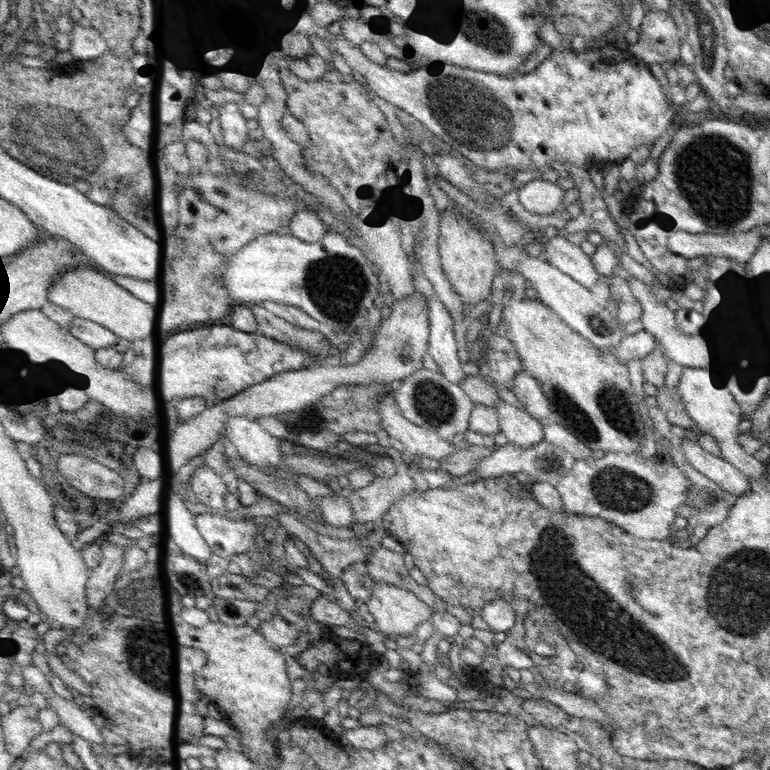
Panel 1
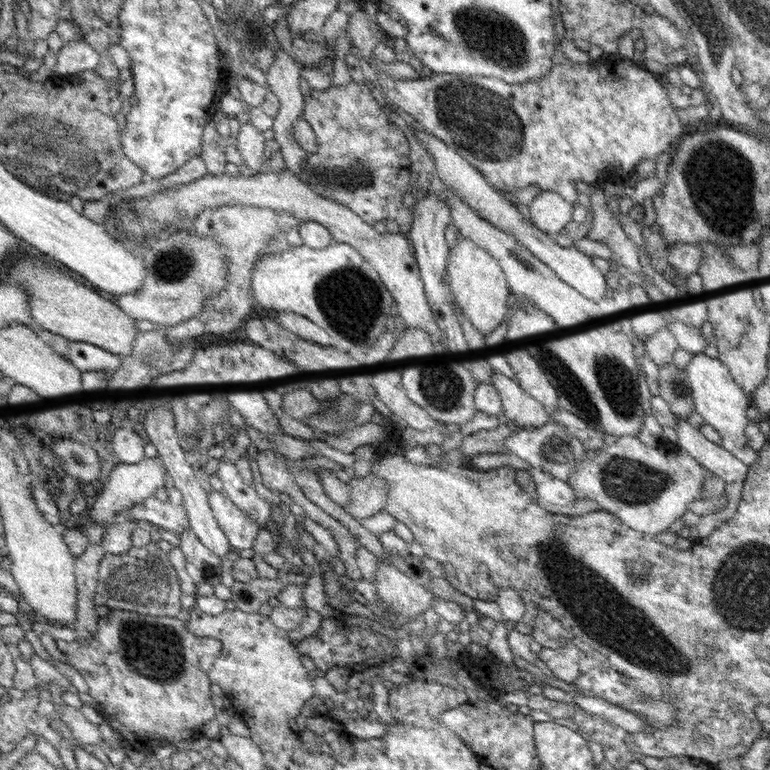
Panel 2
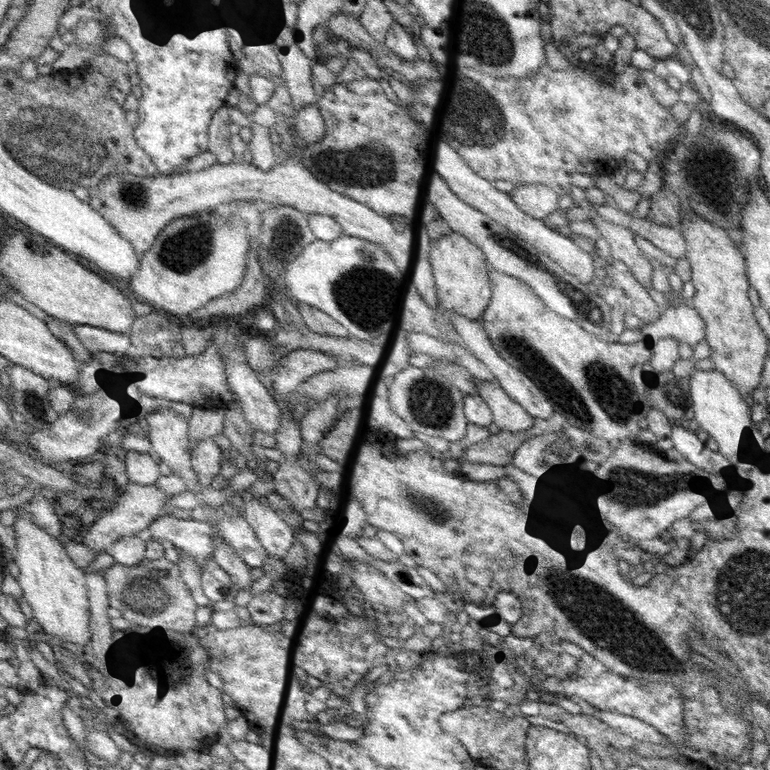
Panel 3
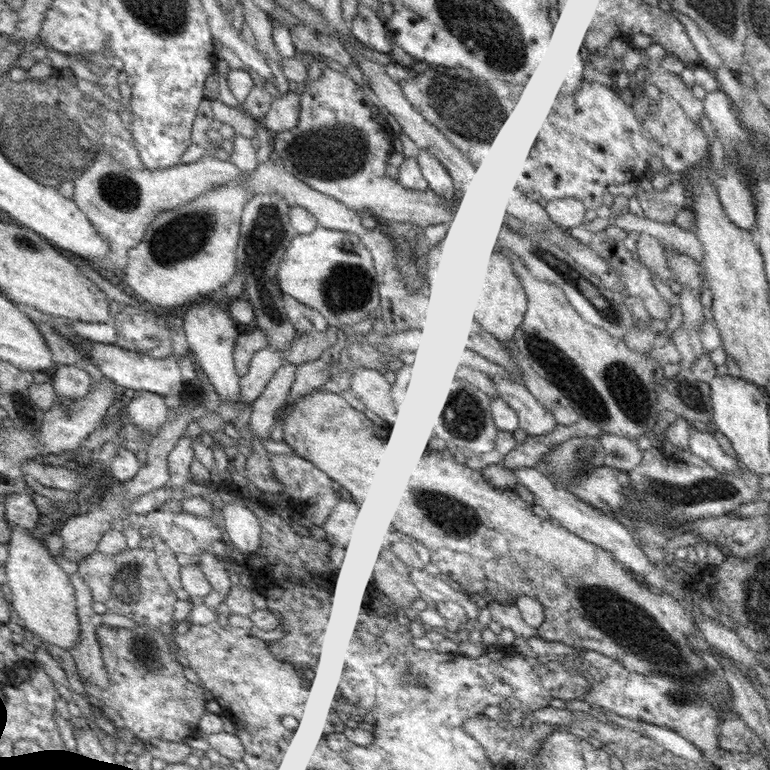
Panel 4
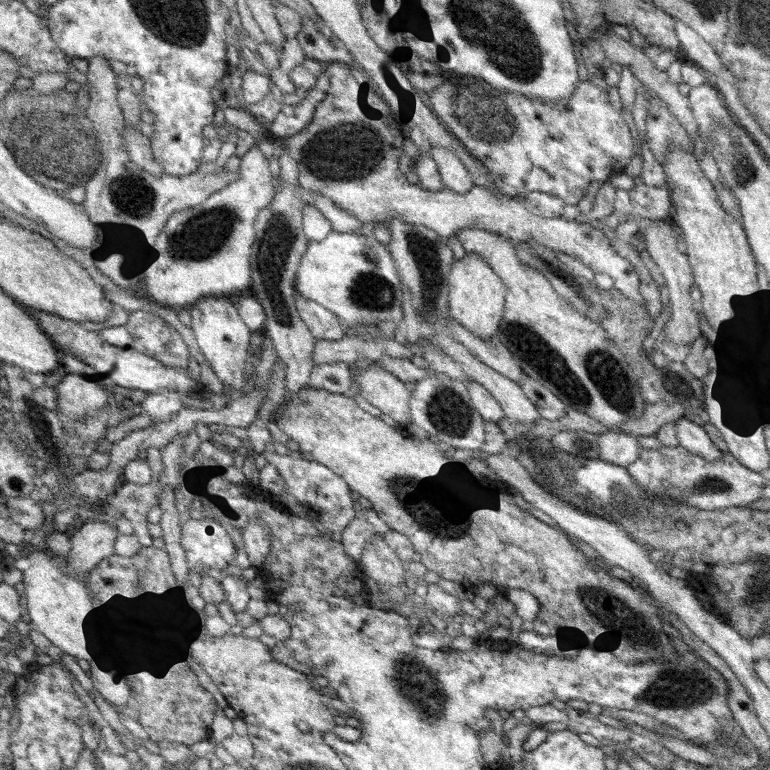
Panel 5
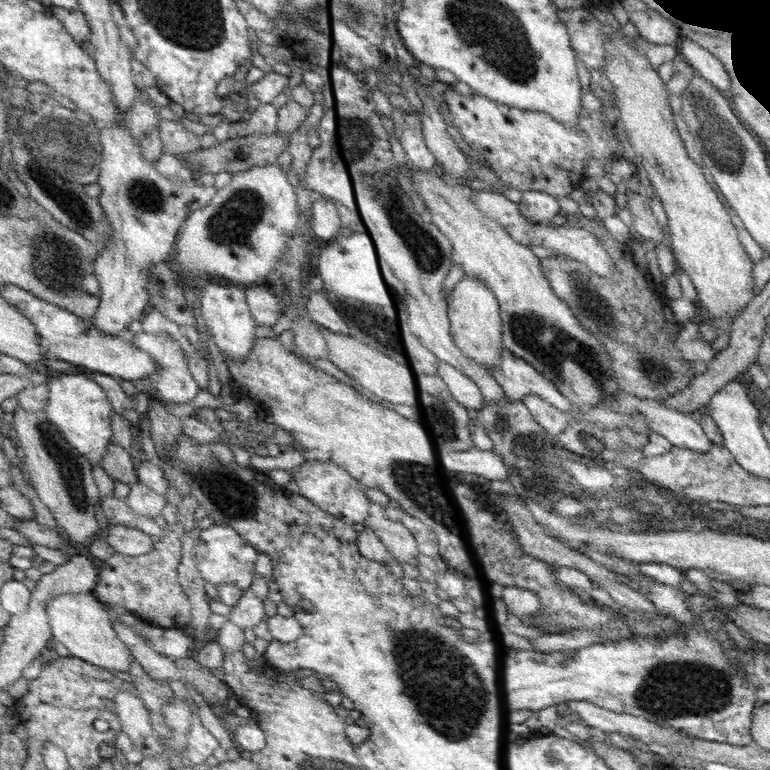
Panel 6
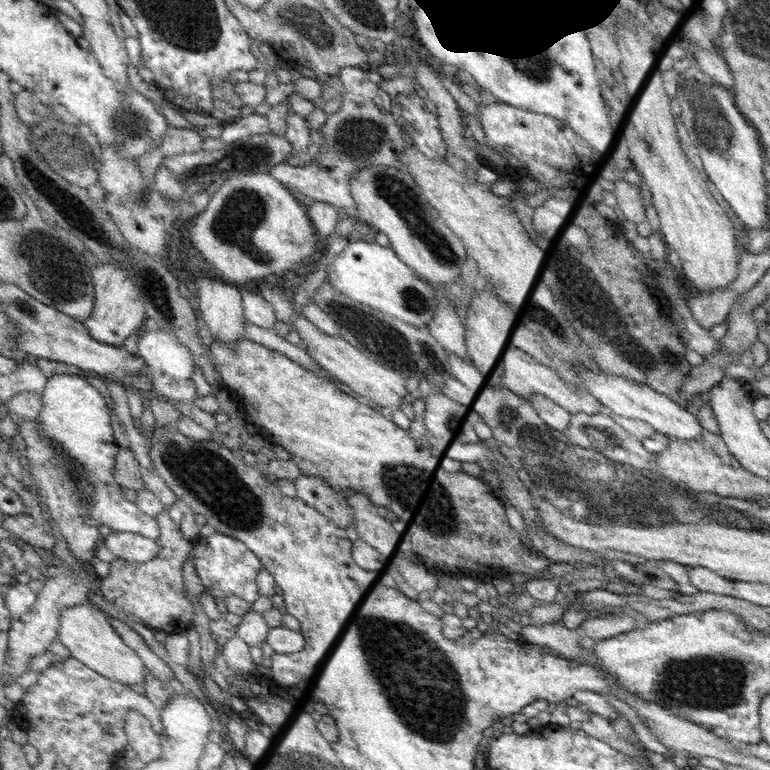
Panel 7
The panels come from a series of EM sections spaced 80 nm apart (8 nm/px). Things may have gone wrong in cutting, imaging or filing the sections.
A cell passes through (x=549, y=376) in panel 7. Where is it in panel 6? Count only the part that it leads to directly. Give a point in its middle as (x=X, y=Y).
(x=518, y=379)

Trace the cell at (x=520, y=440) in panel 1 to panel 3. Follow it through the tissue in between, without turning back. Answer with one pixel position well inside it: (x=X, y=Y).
(x=507, y=415)

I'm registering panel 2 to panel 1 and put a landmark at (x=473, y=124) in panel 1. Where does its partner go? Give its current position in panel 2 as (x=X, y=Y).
(x=481, y=132)

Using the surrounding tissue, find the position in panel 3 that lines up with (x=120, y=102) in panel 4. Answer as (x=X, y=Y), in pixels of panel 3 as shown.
(x=136, y=107)

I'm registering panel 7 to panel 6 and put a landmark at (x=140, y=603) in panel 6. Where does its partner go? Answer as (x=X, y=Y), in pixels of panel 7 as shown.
(x=141, y=608)

